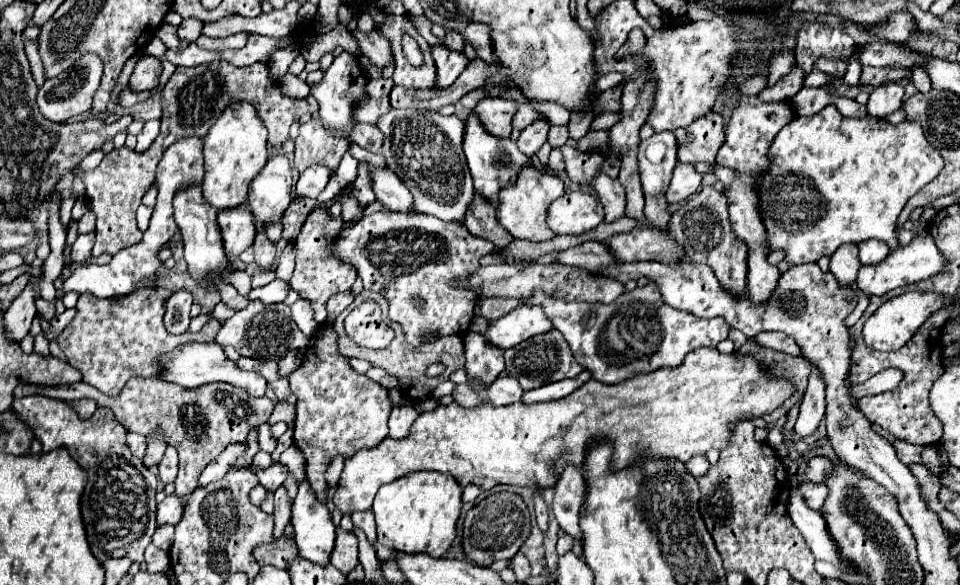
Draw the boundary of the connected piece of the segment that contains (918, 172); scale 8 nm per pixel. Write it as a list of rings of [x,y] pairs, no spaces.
[[[826,105],[820,113],[812,115],[812,117],[796,117],[792,123],[788,123],[778,137],[774,139],[772,147],[770,147],[770,169],[768,173],[762,175],[760,179],[760,211],[764,217],[764,225],[768,231],[768,243],[770,249],[784,249],[786,251],[786,259],[794,265],[802,265],[802,263],[814,263],[824,255],[832,255],[840,245],[844,243],[860,243],[866,239],[880,239],[884,241],[890,249],[898,247],[898,239],[896,239],[896,219],[900,215],[900,211],[904,209],[906,201],[916,195],[924,185],[928,185],[944,167],[944,159],[942,155],[926,141],[924,131],[920,127],[920,123],[900,123],[900,125],[890,125],[886,119],[876,119],[876,117],[844,117],[834,105]]]

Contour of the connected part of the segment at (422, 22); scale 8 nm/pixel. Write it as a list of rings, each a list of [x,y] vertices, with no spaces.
[[[411,16],[411,20],[415,27],[417,28],[420,35],[428,42],[429,45],[440,45],[440,40],[431,33],[432,22],[425,17],[422,16]]]

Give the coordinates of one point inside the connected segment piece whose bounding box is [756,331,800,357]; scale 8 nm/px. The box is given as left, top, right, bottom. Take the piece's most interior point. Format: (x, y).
(779, 341)

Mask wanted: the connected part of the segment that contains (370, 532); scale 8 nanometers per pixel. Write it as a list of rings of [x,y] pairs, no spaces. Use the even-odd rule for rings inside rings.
[[[356,511],[352,513],[354,527],[360,527],[366,533],[366,539],[370,545],[376,543],[376,523],[374,523],[374,513],[372,511]]]

